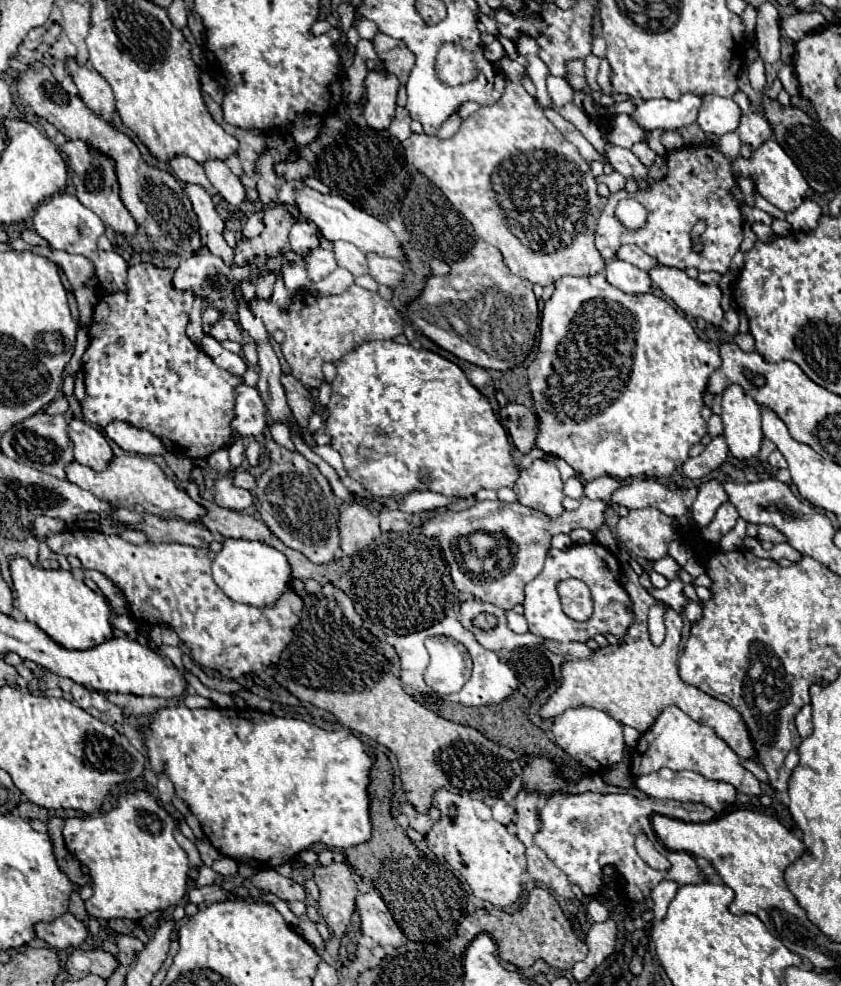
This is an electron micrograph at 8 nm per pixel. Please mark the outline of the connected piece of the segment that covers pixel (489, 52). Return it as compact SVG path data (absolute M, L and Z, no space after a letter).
M497 39L485 48L485 57L493 65L497 65L499 60L506 54L503 46Z

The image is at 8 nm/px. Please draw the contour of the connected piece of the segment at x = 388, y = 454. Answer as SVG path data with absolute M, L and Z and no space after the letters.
M395 341L363 343L361 347L357 347L355 351L345 355L337 363L337 375L331 381L331 401L327 407L329 407L329 417L325 421L325 433L331 437L331 447L335 451L339 451L347 475L351 479L359 481L375 497L391 497L395 501L401 501L411 491L435 491L445 497L467 497L471 493L477 493L479 489L495 489L497 491L501 487L513 487L519 477L519 471L517 471L513 457L511 457L511 445L509 445L507 433L501 427L501 423L497 421L487 397L481 395L469 383L465 373L453 361L449 361L429 349L413 349L411 345L399 345Z

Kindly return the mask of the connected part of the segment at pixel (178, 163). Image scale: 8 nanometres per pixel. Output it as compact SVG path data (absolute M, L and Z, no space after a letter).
M173 157L173 159L169 161L169 167L173 169L173 173L175 173L175 177L177 177L179 181L201 185L211 197L217 195L215 187L213 187L213 185L209 183L209 179L207 179L203 167L201 167L199 163L195 163L193 159L189 159L189 157Z

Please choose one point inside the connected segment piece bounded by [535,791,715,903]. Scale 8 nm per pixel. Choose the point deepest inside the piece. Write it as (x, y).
(581, 834)

